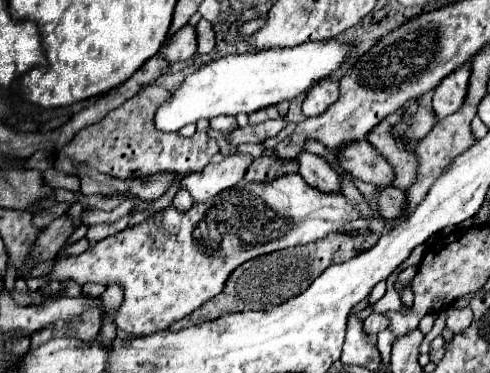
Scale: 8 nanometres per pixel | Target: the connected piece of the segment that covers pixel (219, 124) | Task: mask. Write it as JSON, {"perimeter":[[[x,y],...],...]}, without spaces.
{"perimeter":[[[219,116],[219,118],[213,118],[211,122],[211,128],[217,130],[217,132],[233,132],[237,128],[237,120],[233,116]]]}

